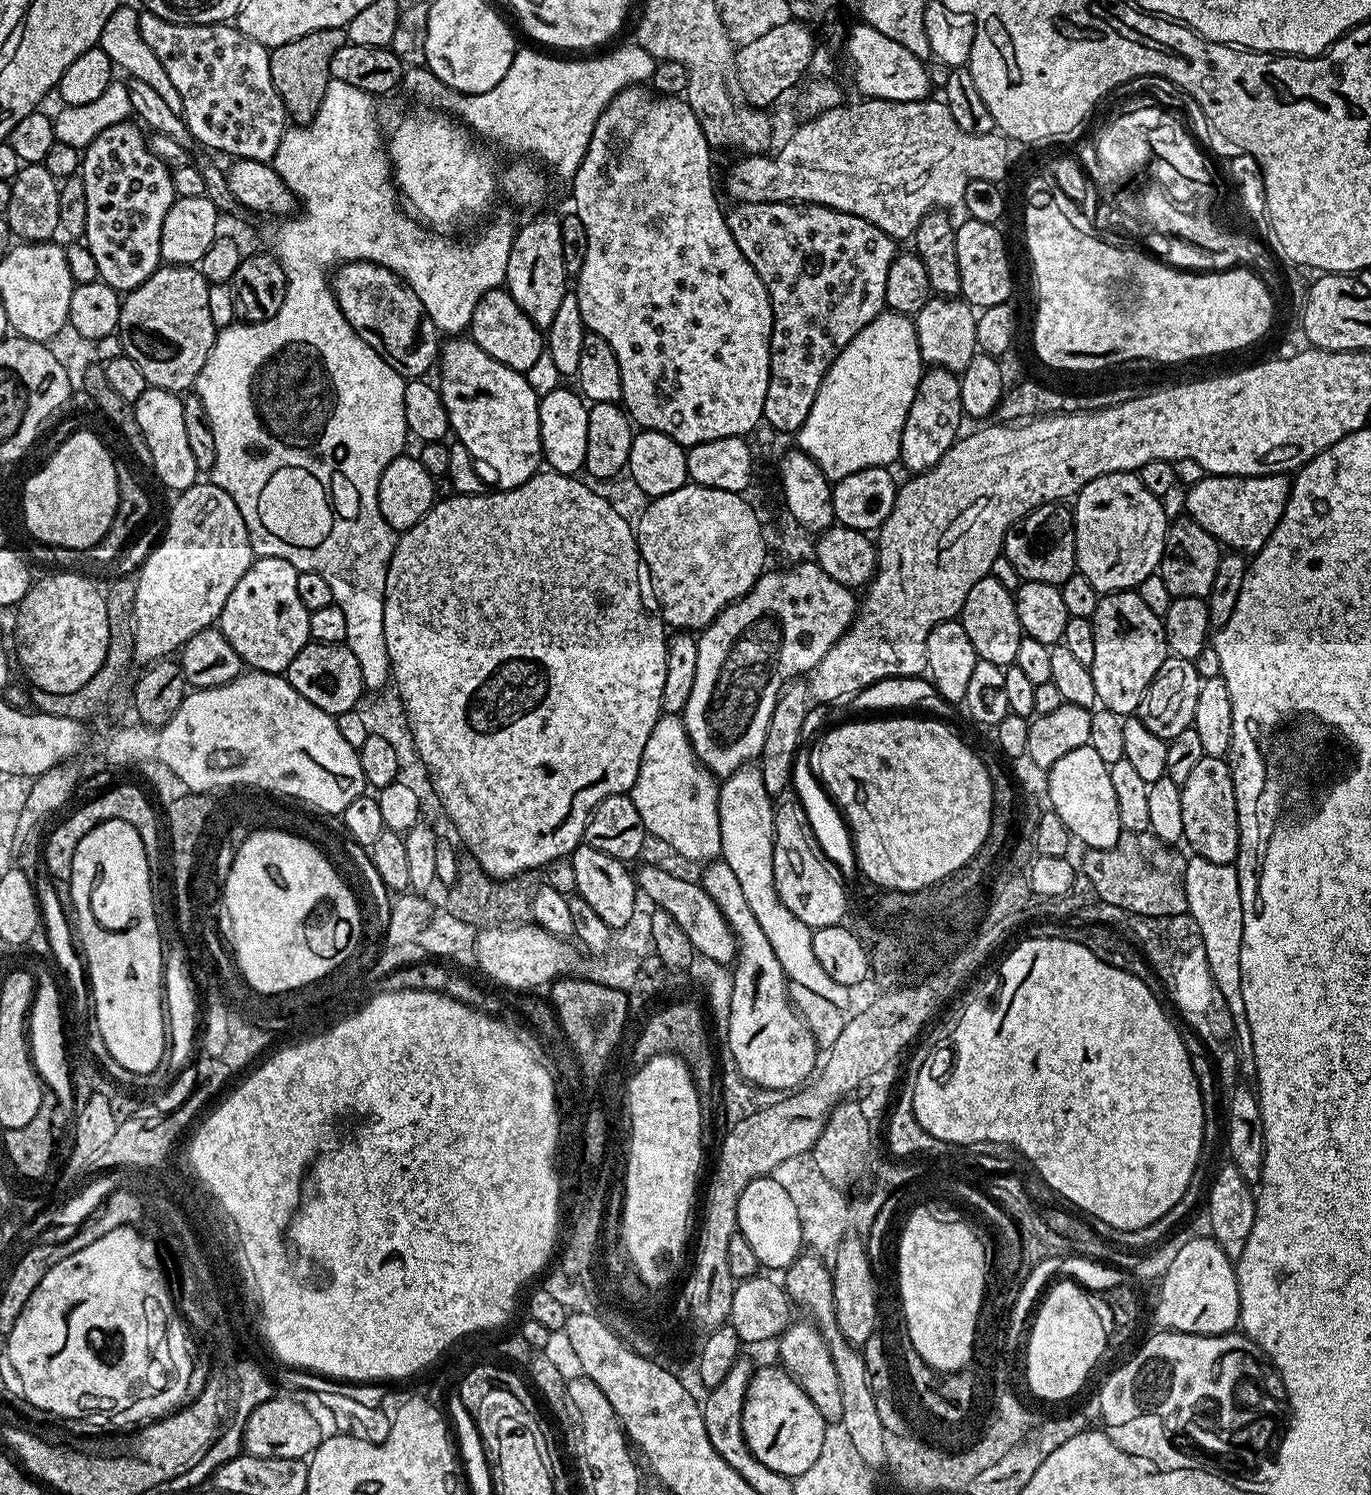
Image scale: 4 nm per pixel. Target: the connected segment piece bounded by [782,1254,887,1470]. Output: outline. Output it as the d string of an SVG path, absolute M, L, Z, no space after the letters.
M801 1254L788 1268L783 1269L782 1285L788 1299L798 1309L805 1308L809 1312L811 1323L819 1328L826 1346L830 1350L830 1358L834 1362L834 1370L838 1373L838 1390L842 1390L842 1418L840 1423L846 1426L846 1434L854 1441L862 1462L873 1470L885 1467L886 1449L883 1436L886 1431L884 1420L876 1405L876 1396L872 1393L872 1378L868 1375L868 1367L861 1349L851 1344L842 1336L842 1330L836 1325L834 1310L834 1286L832 1270L825 1261L815 1254Z

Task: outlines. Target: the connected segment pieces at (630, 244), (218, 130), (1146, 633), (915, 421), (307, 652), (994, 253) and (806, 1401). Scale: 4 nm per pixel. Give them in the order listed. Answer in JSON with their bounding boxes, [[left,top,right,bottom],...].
[[570,86,772,446],[139,11,286,162],[1091,590,1170,718],[900,367,964,474],[286,643,366,717],[956,218,1013,310],[742,1367,826,1478]]

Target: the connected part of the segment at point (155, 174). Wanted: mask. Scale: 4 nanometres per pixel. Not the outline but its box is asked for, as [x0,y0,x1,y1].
[78,122,178,294]

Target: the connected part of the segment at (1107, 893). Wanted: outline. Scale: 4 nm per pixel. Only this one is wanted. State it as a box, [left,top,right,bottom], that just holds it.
[1079,830,1188,916]

